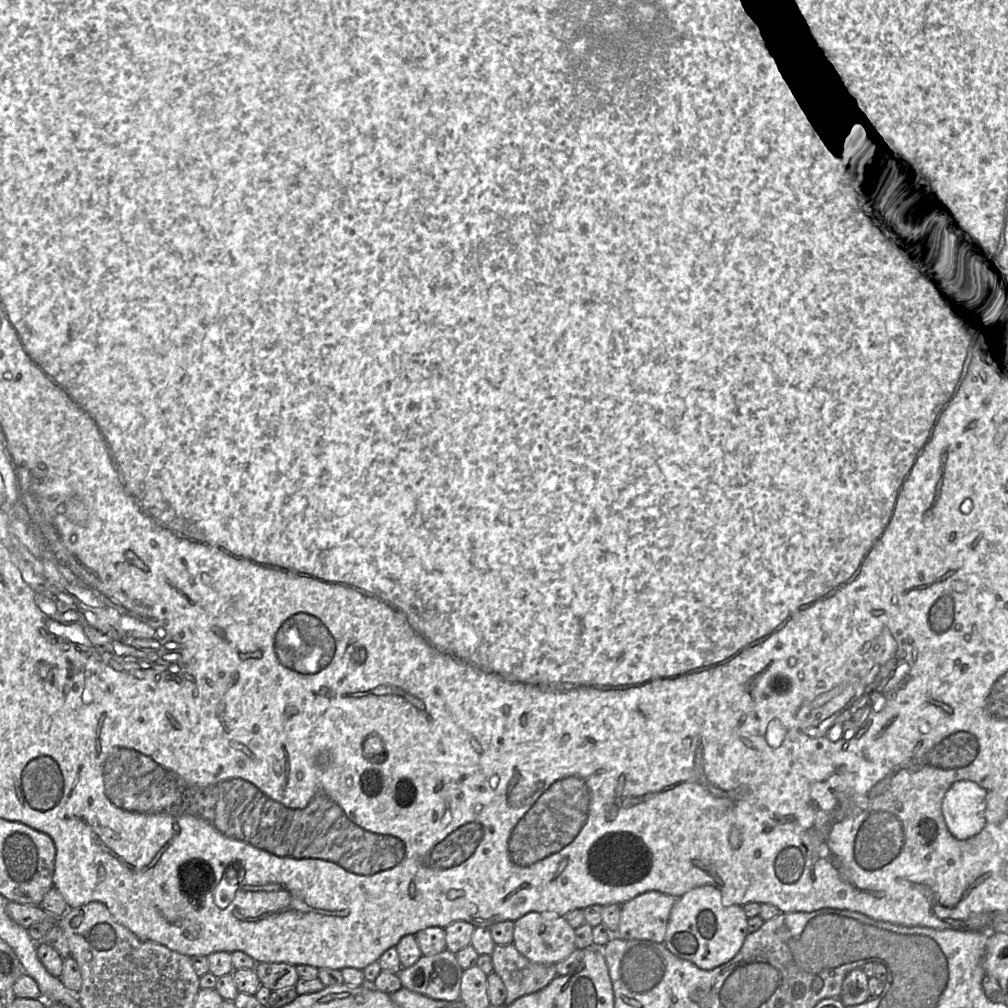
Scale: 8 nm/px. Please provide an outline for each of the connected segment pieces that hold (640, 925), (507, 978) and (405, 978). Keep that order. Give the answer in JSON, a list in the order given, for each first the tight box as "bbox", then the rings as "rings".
[{"bbox":[613,891,677,943],"rings":[[[657,891],[638,895],[621,905],[620,923],[613,936],[664,943],[670,912],[677,900]]]},{"bbox":[491,943,557,1005],"rings":[[[513,943],[496,944],[491,959],[493,971],[500,976],[507,990],[506,1005],[512,1004],[522,996],[542,990],[557,977],[554,964],[531,962]]]},{"bbox":[398,949,462,1004],"rings":[[[446,949],[435,955],[422,955],[412,966],[402,968],[398,976],[404,988],[434,1000],[461,1004],[462,972],[456,955]]]}]

